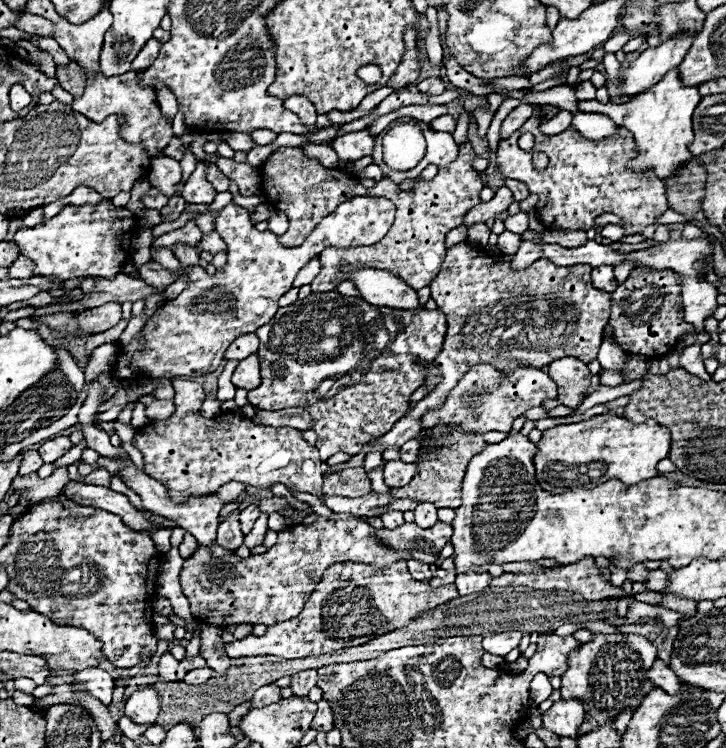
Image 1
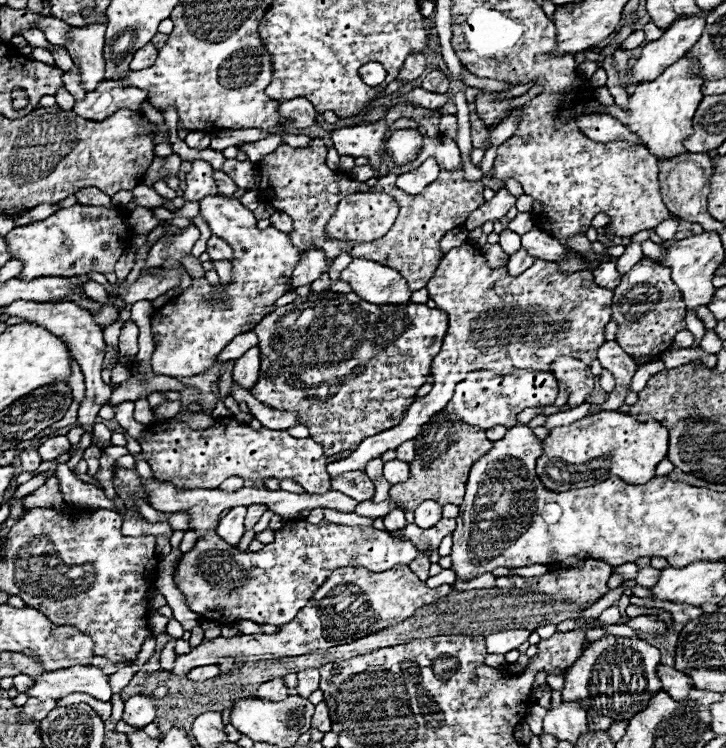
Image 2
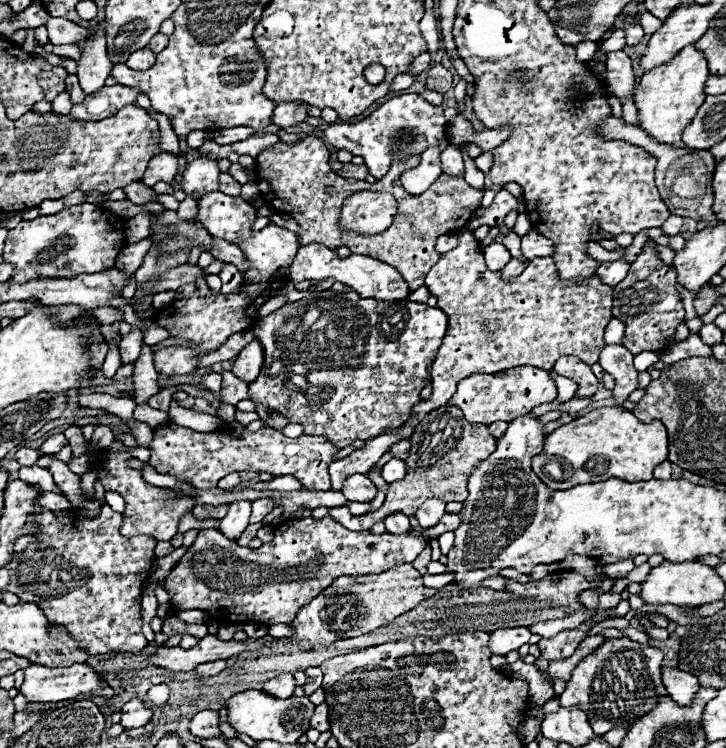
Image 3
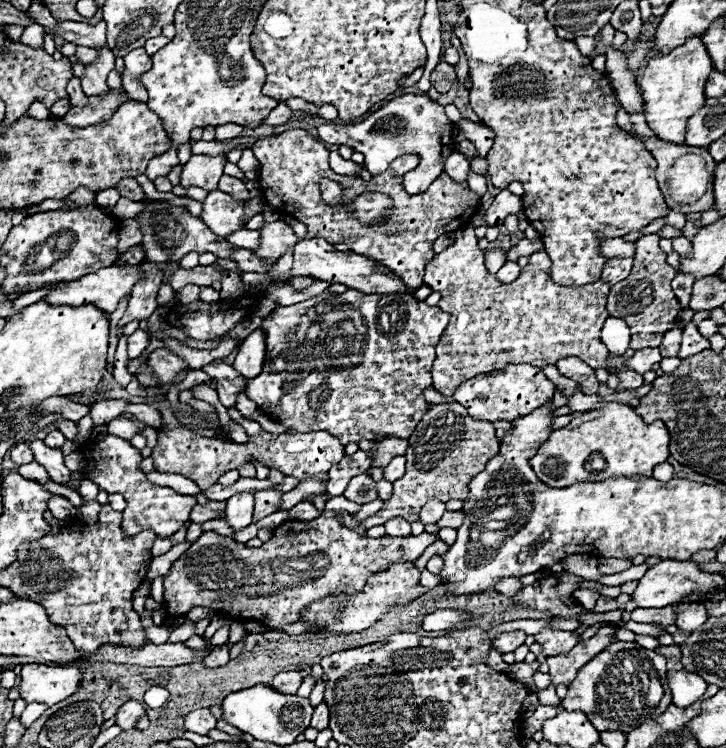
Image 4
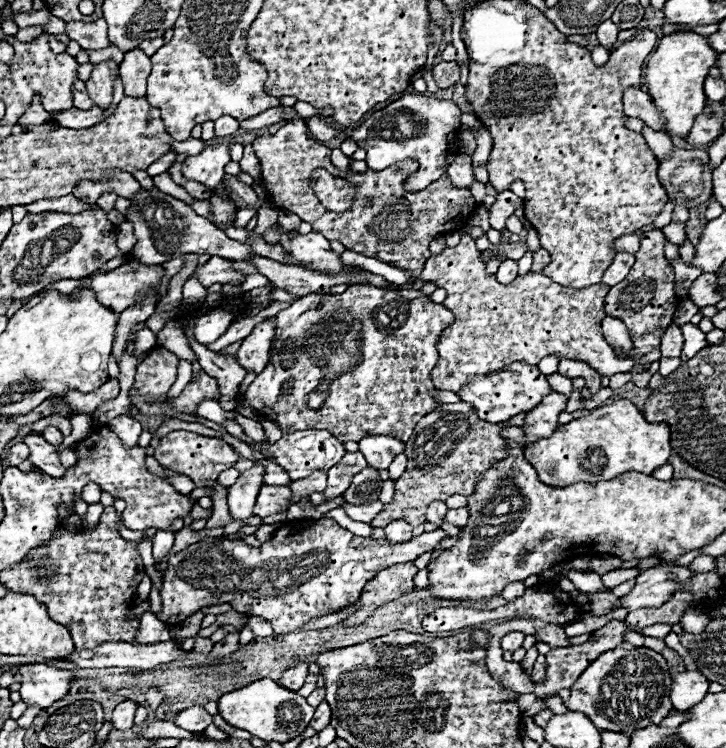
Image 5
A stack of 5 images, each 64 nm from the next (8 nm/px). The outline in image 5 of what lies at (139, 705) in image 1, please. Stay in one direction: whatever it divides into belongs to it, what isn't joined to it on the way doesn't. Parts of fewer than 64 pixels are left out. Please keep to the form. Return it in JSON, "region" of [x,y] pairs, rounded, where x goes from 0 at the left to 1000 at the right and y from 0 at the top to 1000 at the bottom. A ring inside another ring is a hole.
{"region":[[[171,936],[154,949],[154,971],[160,976],[176,976],[185,971],[185,955],[187,955],[187,939]]]}

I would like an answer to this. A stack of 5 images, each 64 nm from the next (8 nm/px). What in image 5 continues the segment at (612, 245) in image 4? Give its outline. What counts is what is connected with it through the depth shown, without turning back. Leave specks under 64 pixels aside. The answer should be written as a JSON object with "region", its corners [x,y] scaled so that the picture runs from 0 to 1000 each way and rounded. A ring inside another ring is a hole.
{"region":[[[876,307],[876,310],[871,310],[871,313],[865,313],[865,316],[854,316],[848,324],[846,324],[846,332],[851,334],[851,337],[876,337],[876,332],[882,329],[882,316],[884,316],[884,307]]]}

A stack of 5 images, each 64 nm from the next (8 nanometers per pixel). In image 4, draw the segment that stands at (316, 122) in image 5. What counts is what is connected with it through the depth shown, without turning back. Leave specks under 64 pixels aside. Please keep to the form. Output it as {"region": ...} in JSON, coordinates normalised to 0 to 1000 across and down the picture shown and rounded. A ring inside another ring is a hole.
{"region":[[[554,126],[523,147],[512,150],[501,163],[493,166],[441,166],[435,168],[438,184],[452,193],[477,193],[485,195],[490,203],[504,209],[501,222],[510,227],[512,235],[526,233],[540,214],[556,206],[573,206],[579,210],[574,225],[556,233],[555,247],[563,259],[577,259],[612,230],[612,209],[609,209],[609,179],[623,176],[623,163],[617,160],[612,142],[592,134],[584,126]],[[548,179],[548,182],[534,182]]]}

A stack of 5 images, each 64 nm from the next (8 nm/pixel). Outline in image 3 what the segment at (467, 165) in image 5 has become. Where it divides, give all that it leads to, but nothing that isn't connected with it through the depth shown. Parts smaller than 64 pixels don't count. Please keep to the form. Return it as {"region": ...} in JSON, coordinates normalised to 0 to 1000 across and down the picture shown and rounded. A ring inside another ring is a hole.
{"region":[[[620,191],[614,201],[609,201],[606,214],[609,214],[609,227],[614,233],[639,235],[639,214],[636,214],[636,203],[631,201],[631,195]]]}

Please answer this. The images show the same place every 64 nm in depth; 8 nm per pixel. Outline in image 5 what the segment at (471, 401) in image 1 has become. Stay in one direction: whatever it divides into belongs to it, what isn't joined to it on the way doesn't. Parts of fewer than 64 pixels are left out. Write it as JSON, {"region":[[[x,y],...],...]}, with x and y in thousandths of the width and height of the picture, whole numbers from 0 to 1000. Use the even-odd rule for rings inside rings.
{"region":[[[708,484],[694,495],[678,497],[672,503],[650,505],[645,513],[639,513],[639,519],[631,524],[631,529],[639,537],[647,537],[664,561],[697,564],[716,551],[727,551],[727,548],[738,545],[744,540],[744,535],[749,529],[755,529],[755,524],[758,524],[758,513],[755,513],[752,503],[741,495],[741,489],[733,489],[727,484]]]}

